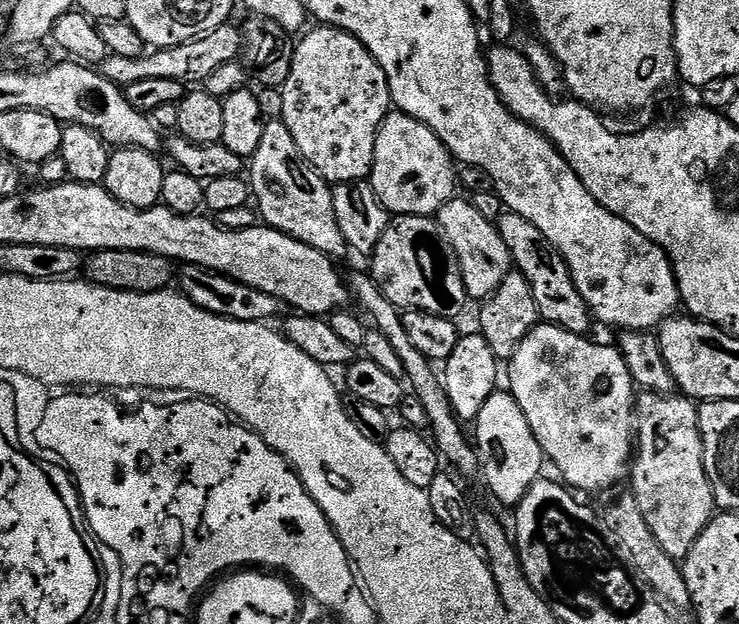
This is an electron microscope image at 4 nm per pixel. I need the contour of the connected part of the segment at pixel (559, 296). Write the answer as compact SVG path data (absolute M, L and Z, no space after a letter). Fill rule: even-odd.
M505 211L498 220L498 227L515 267L526 278L526 282L530 282L540 320L556 324L567 332L585 335L589 331L587 328L594 324L594 317L588 311L588 303L574 286L574 278L566 266L564 256L552 245L550 238L546 238L546 234L542 234L542 230L534 226L534 222L522 218L516 212Z

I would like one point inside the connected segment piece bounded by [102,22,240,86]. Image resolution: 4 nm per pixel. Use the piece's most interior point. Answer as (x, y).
(199, 59)

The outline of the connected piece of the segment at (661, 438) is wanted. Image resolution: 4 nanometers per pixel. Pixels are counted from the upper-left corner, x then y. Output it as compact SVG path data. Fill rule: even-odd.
M641 391L634 416L638 421L638 451L630 464L630 495L638 502L650 534L658 538L658 546L680 562L712 520L717 507L704 465L698 408L683 394L660 396L657 392Z

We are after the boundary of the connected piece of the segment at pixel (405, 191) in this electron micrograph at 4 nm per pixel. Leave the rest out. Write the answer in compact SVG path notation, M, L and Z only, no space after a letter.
M392 110L378 130L370 183L389 213L435 217L436 211L457 195L458 168L447 146L425 124Z

